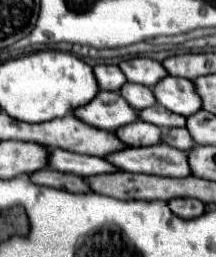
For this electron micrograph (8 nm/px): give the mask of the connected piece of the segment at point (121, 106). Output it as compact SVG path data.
M105 90L97 92L97 96L89 104L75 108L71 114L93 128L107 132L113 132L119 126L137 120L137 112L121 96L117 96L117 92L105 92Z

